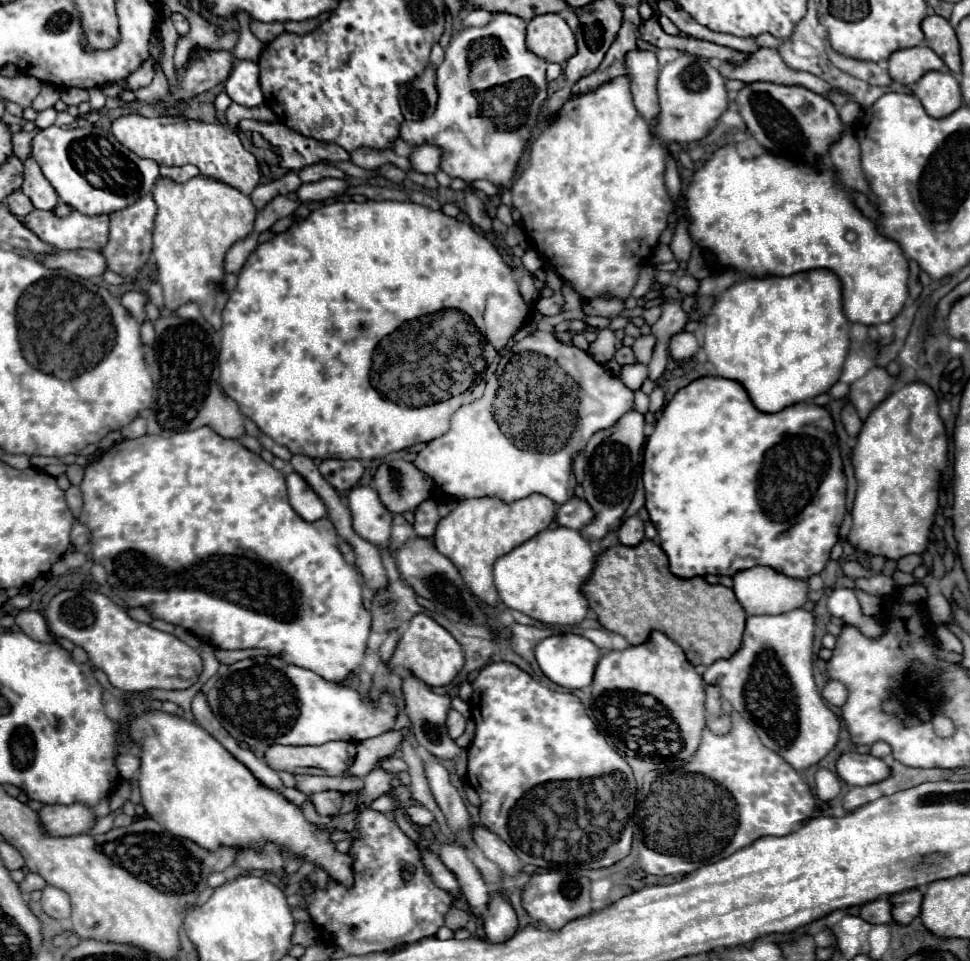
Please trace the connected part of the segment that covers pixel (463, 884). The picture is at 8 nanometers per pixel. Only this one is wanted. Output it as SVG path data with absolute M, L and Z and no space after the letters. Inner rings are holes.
M442 845L438 851L442 863L454 873L454 877L460 883L460 893L462 899L466 901L468 909L476 915L482 917L484 911L488 909L490 903L490 893L488 893L488 885L484 883L480 871L476 869L476 865L470 861L468 853L464 847L460 845Z

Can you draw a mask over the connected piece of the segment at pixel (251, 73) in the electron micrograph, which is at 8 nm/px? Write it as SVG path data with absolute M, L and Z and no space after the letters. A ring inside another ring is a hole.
M238 61L226 79L226 93L234 103L256 107L264 103L258 81L258 65L254 61Z

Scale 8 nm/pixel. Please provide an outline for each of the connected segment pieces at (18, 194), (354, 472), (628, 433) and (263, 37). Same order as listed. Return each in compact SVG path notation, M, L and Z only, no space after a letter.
M21 190L12 192L7 197L7 203L10 211L18 217L34 210L31 200Z
M326 459L320 463L320 473L324 479L330 481L330 485L338 491L346 491L354 485L358 485L364 467L358 459L352 461L338 461L338 459Z
M628 411L618 419L618 423L602 433L594 433L584 449L584 459L586 459L586 479L582 483L584 487L584 497L588 505L594 511L594 519L580 531L586 541L600 541L606 537L608 531L612 531L620 517L626 513L636 483L642 477L642 465L640 465L640 453L644 447L644 415L638 411Z
M252 21L250 29L263 43L272 42L272 39L276 39L278 35L282 35L285 31L283 23L260 23L260 21Z

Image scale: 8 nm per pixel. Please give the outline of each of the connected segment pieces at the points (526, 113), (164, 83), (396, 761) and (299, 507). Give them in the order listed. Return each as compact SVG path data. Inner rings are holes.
M508 13L492 15L490 23L484 27L468 27L458 31L444 49L444 63L436 67L438 89L436 111L422 121L404 121L398 139L404 141L410 149L416 147L416 143L436 143L436 147L444 151L444 163L440 163L440 171L444 171L448 177L458 177L464 179L466 183L486 179L496 187L510 187L522 153L528 145L528 137L538 123L540 107L548 97L546 93L548 63L538 55L530 53L524 39L526 21Z
M156 71L154 81L150 83L150 87L142 87L138 91L134 91L136 99L140 101L158 101L158 99L168 99L168 79L162 71Z
M388 757L384 761L380 761L380 767L384 767L390 773L398 773L398 771L406 771L406 763L400 757Z
M288 473L286 485L288 485L290 505L304 521L314 523L314 521L320 521L326 517L324 503L320 501L320 497L308 487L308 483L298 473Z

